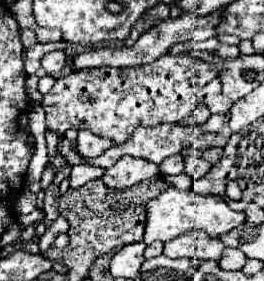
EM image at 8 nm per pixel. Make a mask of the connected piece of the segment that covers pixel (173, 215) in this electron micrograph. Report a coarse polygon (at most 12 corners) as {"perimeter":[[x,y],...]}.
{"perimeter":[[165,189],[145,207],[145,243],[245,221],[223,197]]}

